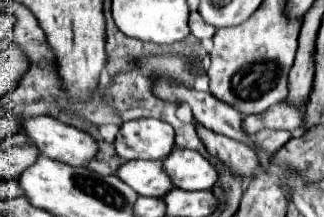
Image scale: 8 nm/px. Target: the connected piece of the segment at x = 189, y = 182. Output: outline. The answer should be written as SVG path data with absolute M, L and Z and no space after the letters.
M174 148L170 158L164 158L164 172L176 188L208 190L216 182L216 168L198 152L188 148Z

